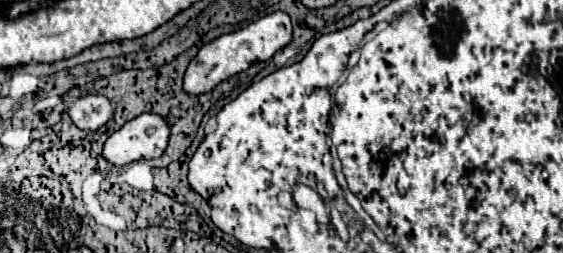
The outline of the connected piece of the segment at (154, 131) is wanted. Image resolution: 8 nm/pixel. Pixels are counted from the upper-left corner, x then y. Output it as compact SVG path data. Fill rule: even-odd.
M140 115L128 121L104 143L104 159L112 165L128 165L140 159L158 159L168 145L170 129L160 115Z

